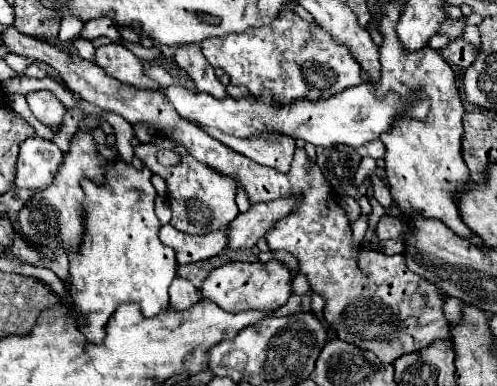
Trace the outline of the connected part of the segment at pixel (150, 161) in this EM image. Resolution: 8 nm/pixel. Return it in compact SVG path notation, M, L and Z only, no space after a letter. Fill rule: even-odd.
M159 137L153 139L149 143L141 143L139 147L135 147L135 155L143 161L143 165L165 179L167 183L167 201L169 207L173 211L171 217L171 225L177 231L183 233L191 233L191 235L207 235L213 231L219 231L223 227L227 227L237 215L237 205L235 205L235 193L237 193L237 185L233 179L227 179L225 175L219 175L217 171L211 171L209 167L203 167L203 163L199 163L197 159L191 159L191 155L185 155L183 147L177 145L171 139ZM169 149L179 153L181 161L173 167L163 167L157 163L157 153Z

